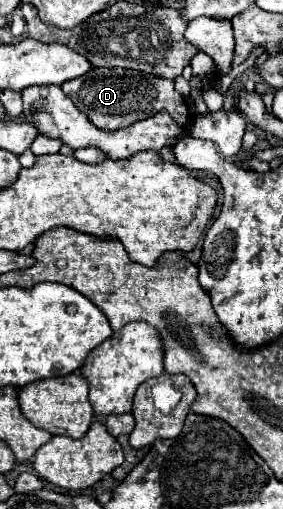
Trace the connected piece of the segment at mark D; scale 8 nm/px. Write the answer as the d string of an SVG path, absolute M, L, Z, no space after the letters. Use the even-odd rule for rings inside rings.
M96 67L82 77L66 81L62 91L72 99L72 103L98 127L104 131L124 129L140 119L148 119L160 111L168 111L182 127L188 127L192 115L184 97L174 89L174 81L164 81L164 77L152 77L150 73L136 73L130 69L104 69Z

